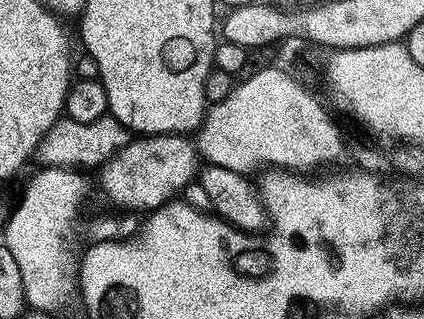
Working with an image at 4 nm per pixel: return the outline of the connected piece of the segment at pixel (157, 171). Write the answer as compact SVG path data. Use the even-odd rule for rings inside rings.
M167 134L137 137L127 143L99 169L99 183L108 201L123 209L150 213L176 200L201 167L198 146L189 140L188 136Z

